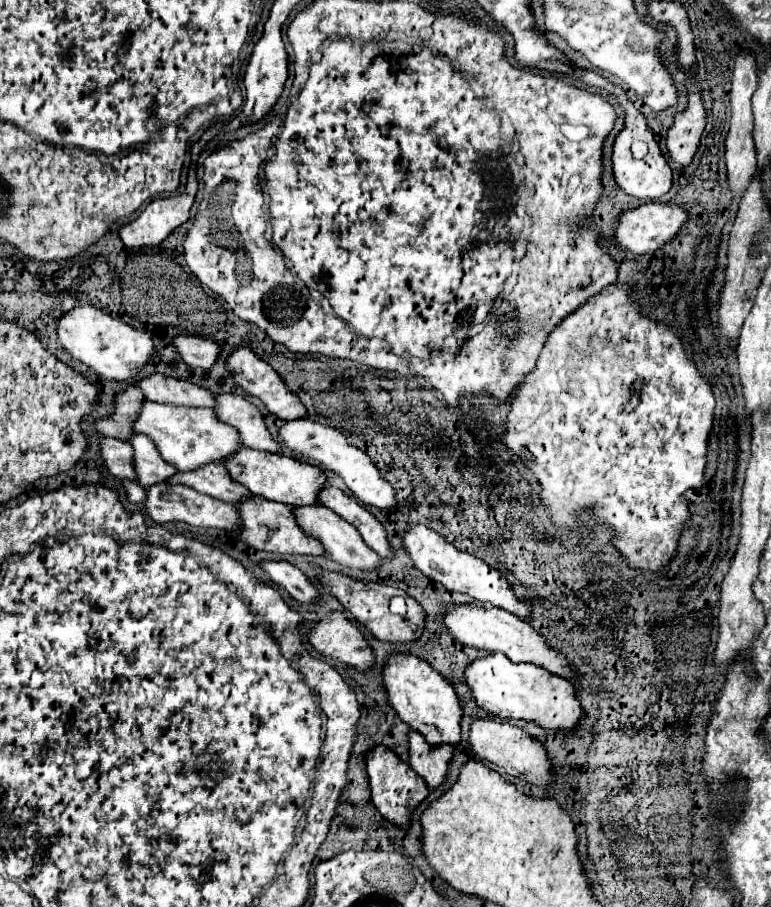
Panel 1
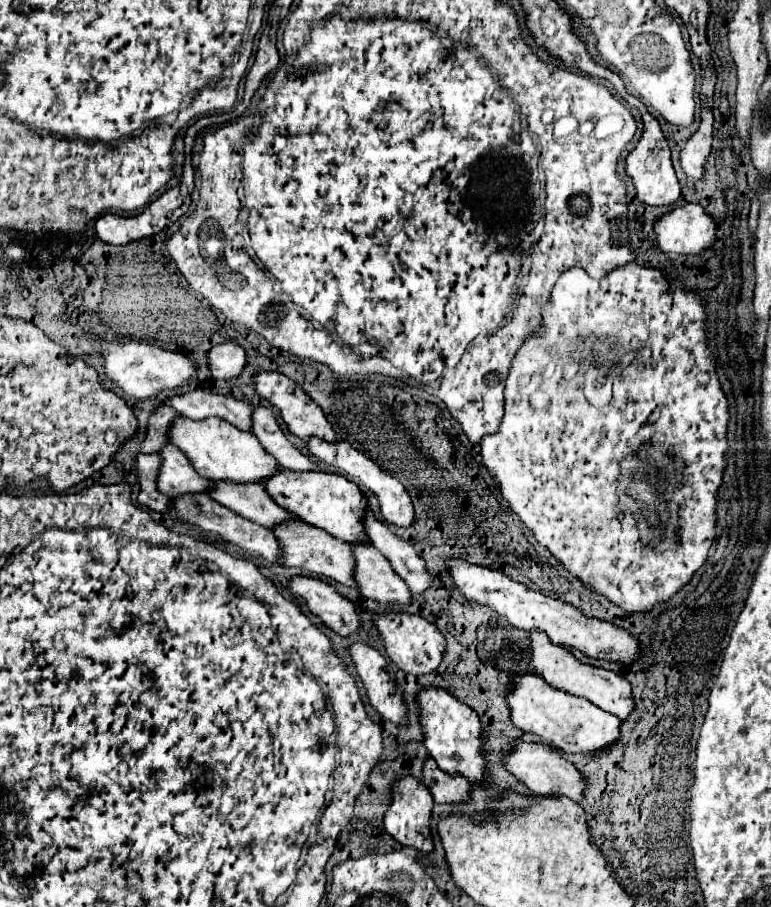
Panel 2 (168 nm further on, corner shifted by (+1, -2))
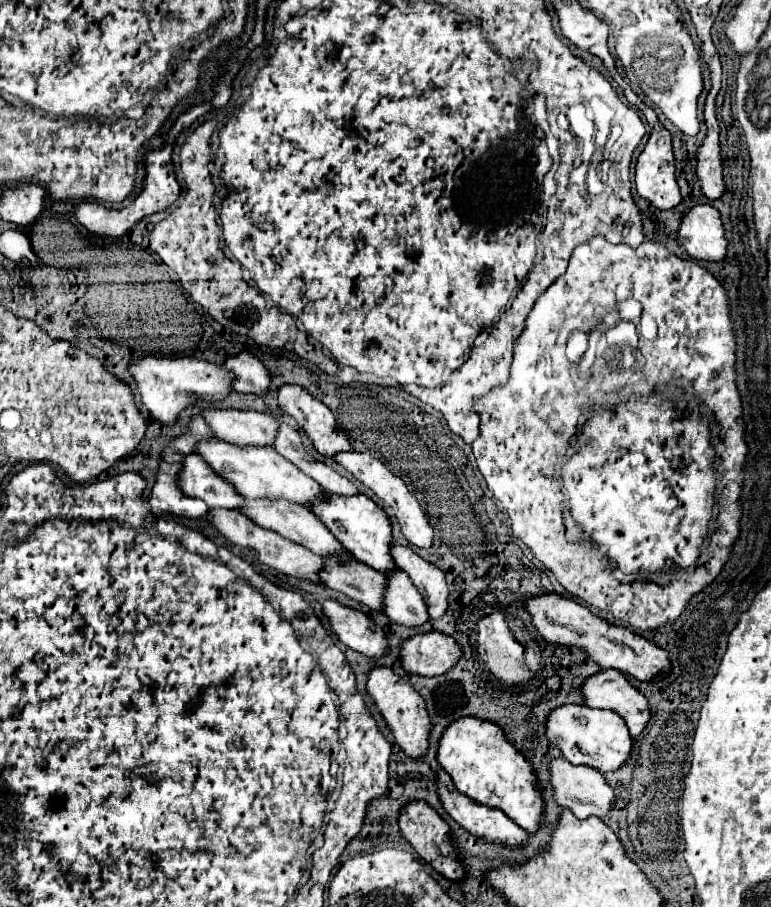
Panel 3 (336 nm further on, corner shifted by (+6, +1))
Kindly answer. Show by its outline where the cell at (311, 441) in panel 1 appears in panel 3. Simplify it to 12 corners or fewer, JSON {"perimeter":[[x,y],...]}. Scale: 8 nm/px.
{"perimeter":[[370,454],[334,458],[396,512],[406,540],[430,548],[434,530],[404,480]]}

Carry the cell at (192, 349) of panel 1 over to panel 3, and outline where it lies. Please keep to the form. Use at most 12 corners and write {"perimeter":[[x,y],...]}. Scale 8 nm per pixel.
{"perimeter":[[250,352],[224,364],[234,370],[234,390],[264,396],[268,368]]}

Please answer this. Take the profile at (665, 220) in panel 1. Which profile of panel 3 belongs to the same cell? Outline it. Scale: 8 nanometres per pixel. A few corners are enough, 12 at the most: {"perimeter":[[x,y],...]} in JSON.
{"perimeter":[[694,206],[678,244],[696,260],[722,262],[728,240],[720,212]]}

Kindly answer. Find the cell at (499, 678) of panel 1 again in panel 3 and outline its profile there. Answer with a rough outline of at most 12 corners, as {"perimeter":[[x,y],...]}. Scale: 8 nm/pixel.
{"perimeter":[[610,710],[550,712],[548,740],[572,764],[624,766],[632,738]]}

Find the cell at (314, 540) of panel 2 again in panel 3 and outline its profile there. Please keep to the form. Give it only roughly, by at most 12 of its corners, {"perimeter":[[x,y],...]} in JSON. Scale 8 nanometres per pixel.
{"perimeter":[[358,560],[326,562],[322,580],[372,612],[384,610],[386,576]]}

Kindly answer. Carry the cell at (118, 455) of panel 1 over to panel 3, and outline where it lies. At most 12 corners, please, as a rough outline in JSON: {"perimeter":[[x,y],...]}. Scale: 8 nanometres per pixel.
{"perimeter":[[160,462],[150,506],[184,518],[210,508],[178,486],[182,464]]}

